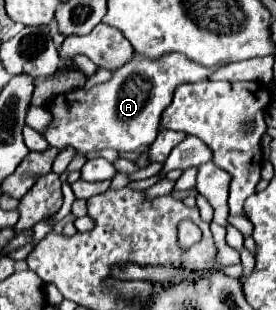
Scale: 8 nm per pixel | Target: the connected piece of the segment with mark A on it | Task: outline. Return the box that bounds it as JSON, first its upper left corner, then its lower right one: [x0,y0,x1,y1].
[41,52,213,154]

